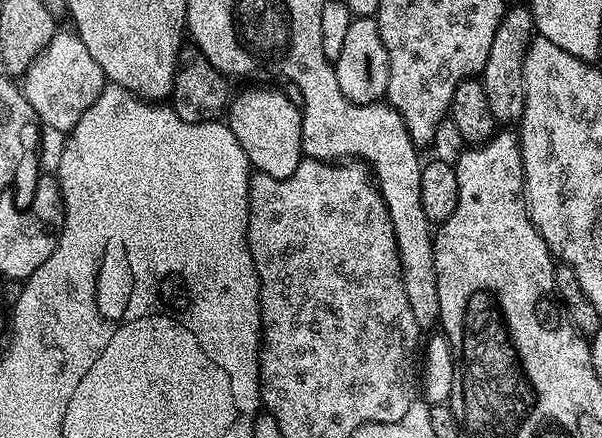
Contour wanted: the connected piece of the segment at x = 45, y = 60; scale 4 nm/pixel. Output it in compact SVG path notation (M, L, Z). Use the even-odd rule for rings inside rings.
M73 31L55 32L54 38L36 55L36 59L27 67L20 81L20 88L28 103L32 103L32 111L36 111L39 122L48 127L72 130L79 119L96 103L108 82L100 63L92 59L88 47Z

